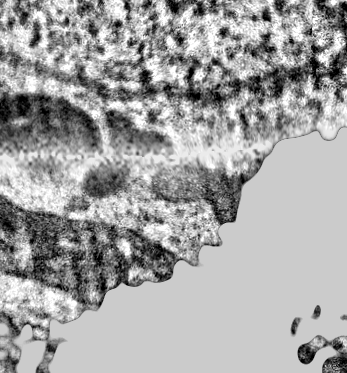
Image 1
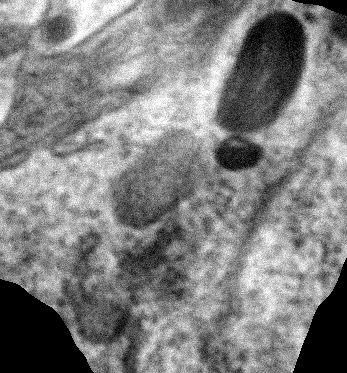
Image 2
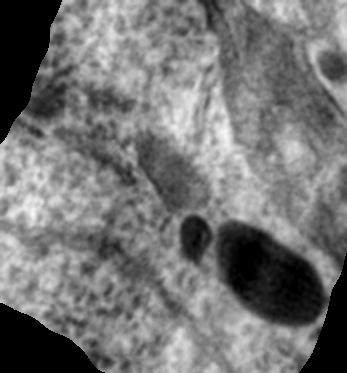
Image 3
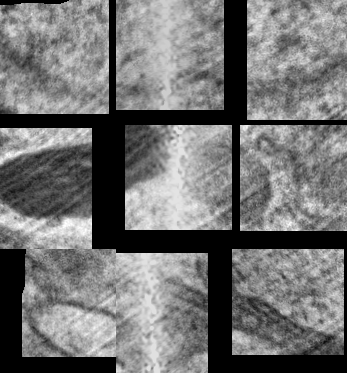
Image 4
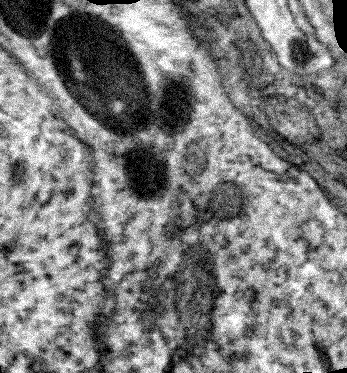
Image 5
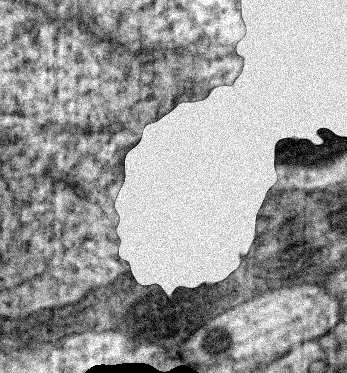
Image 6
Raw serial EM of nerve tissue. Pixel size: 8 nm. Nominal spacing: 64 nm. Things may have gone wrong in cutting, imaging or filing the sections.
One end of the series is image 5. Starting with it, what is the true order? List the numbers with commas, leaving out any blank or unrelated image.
5, 1, 4, 2, 3, 6

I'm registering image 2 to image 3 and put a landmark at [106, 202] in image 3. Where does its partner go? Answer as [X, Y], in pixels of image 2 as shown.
[205, 247]

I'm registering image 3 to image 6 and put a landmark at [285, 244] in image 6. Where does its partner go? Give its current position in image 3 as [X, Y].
[336, 184]

